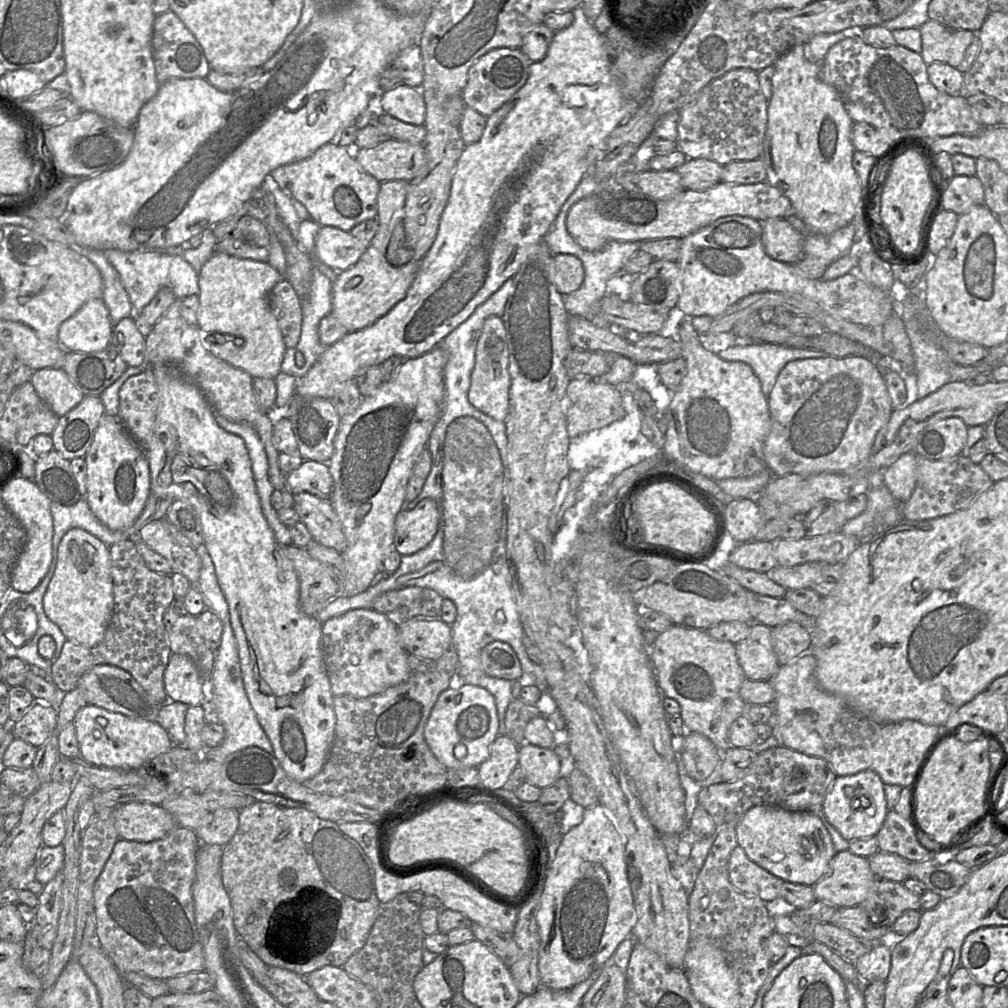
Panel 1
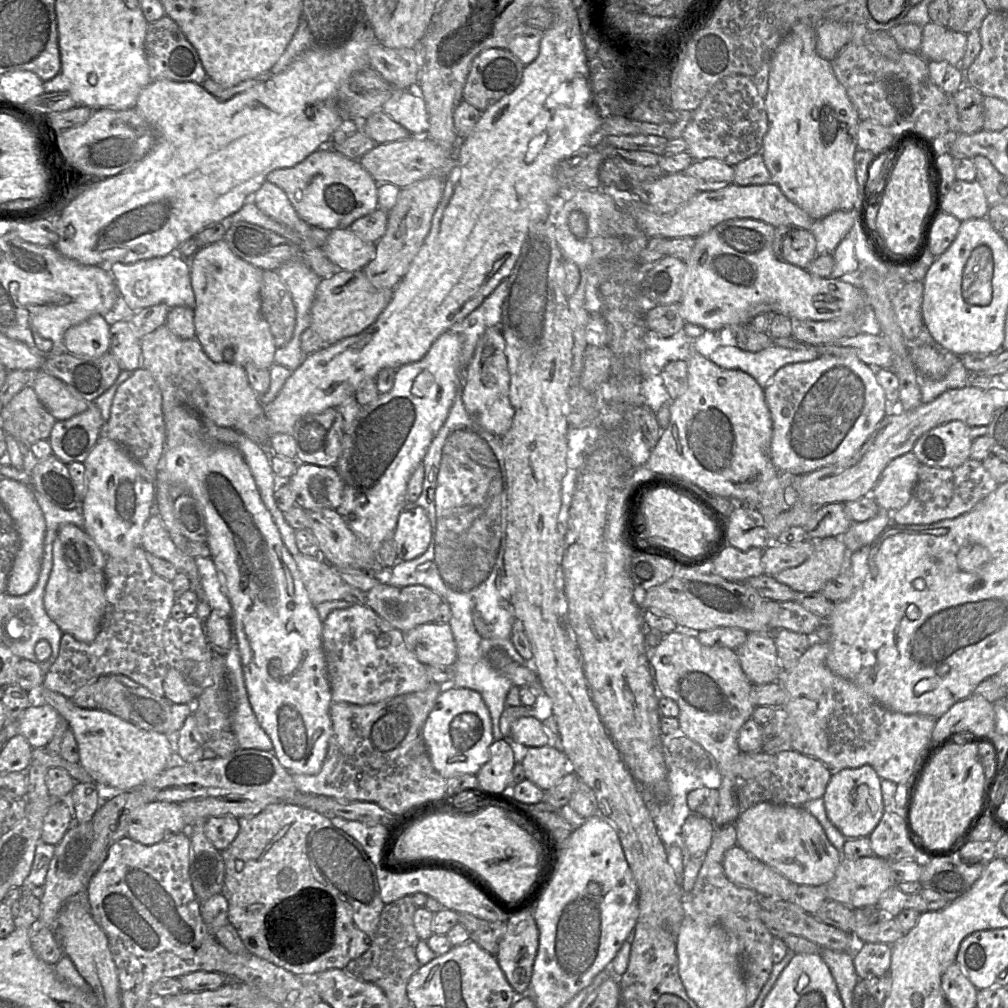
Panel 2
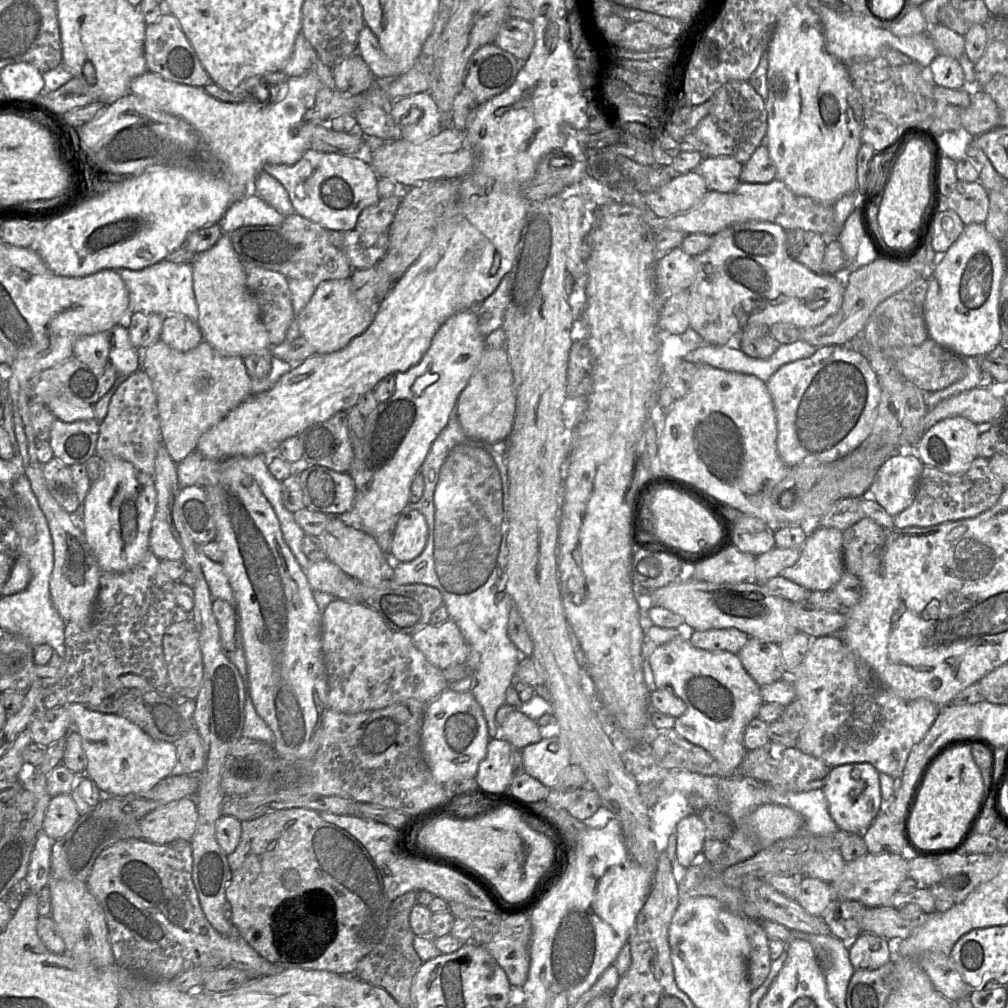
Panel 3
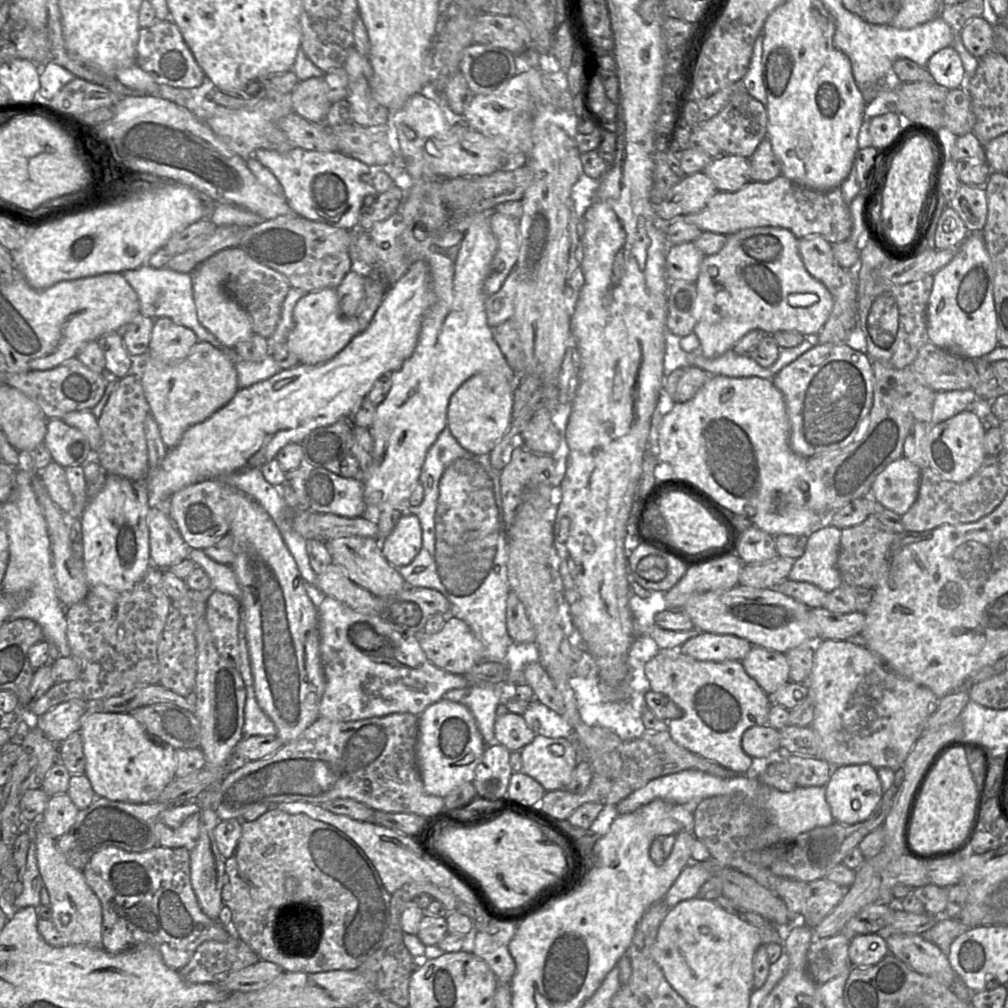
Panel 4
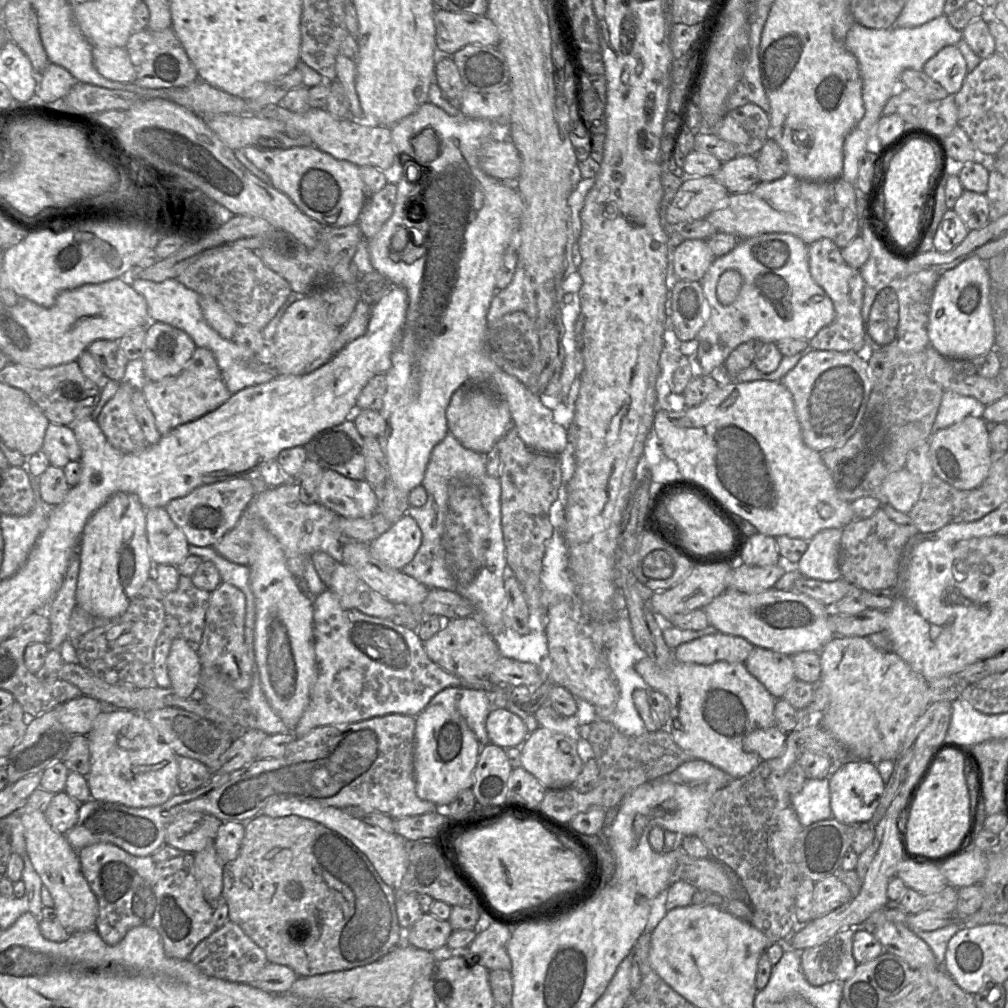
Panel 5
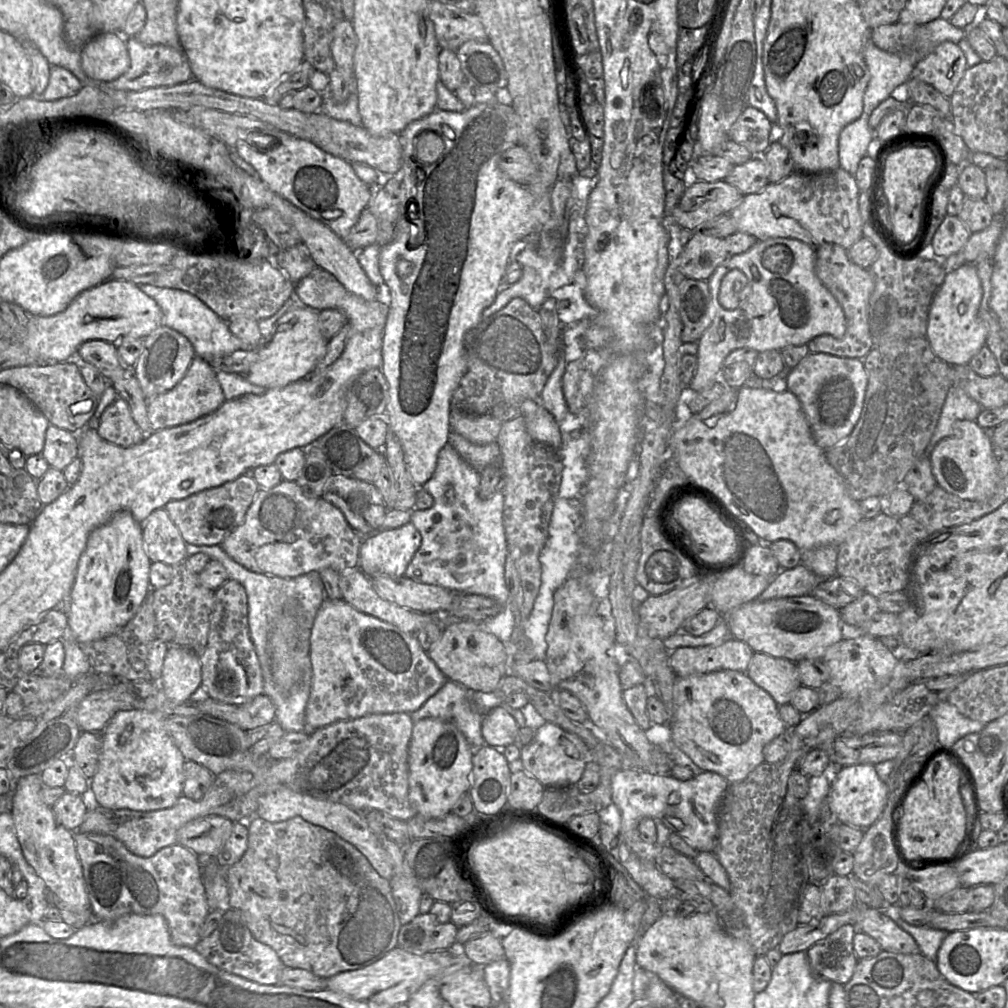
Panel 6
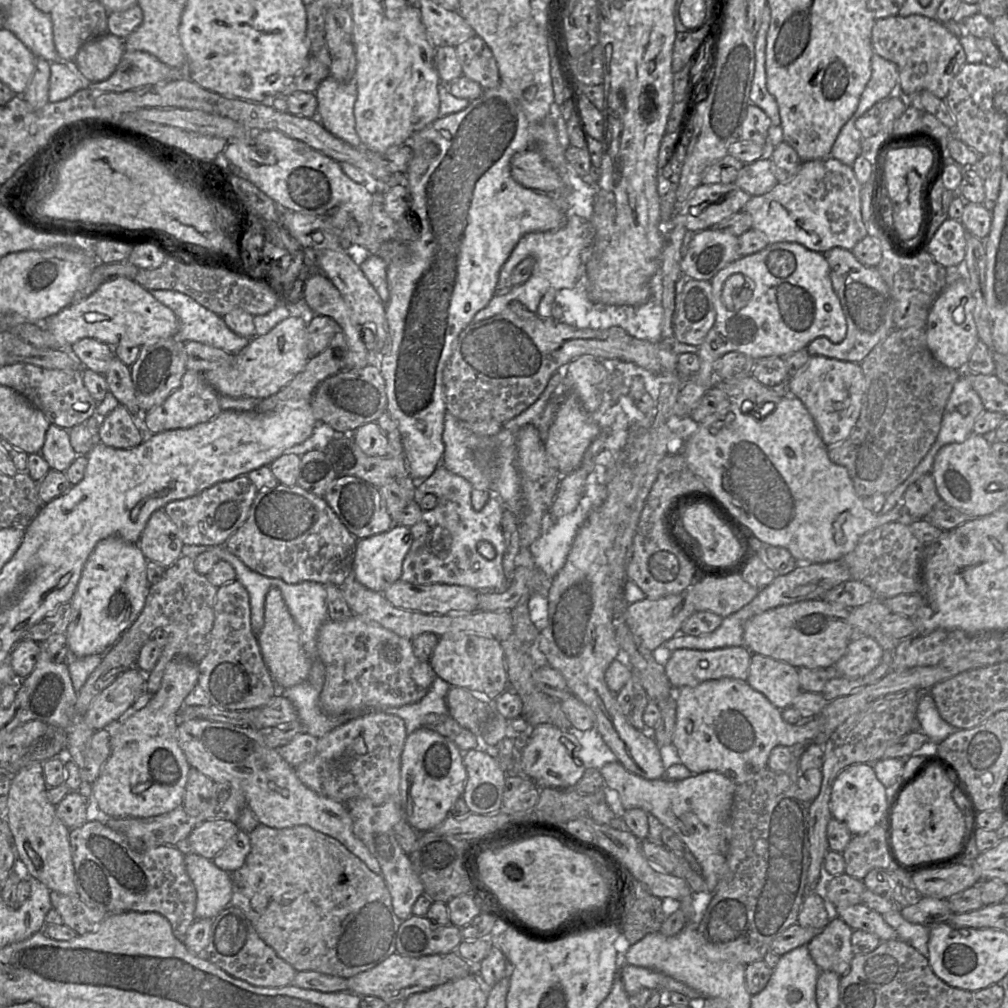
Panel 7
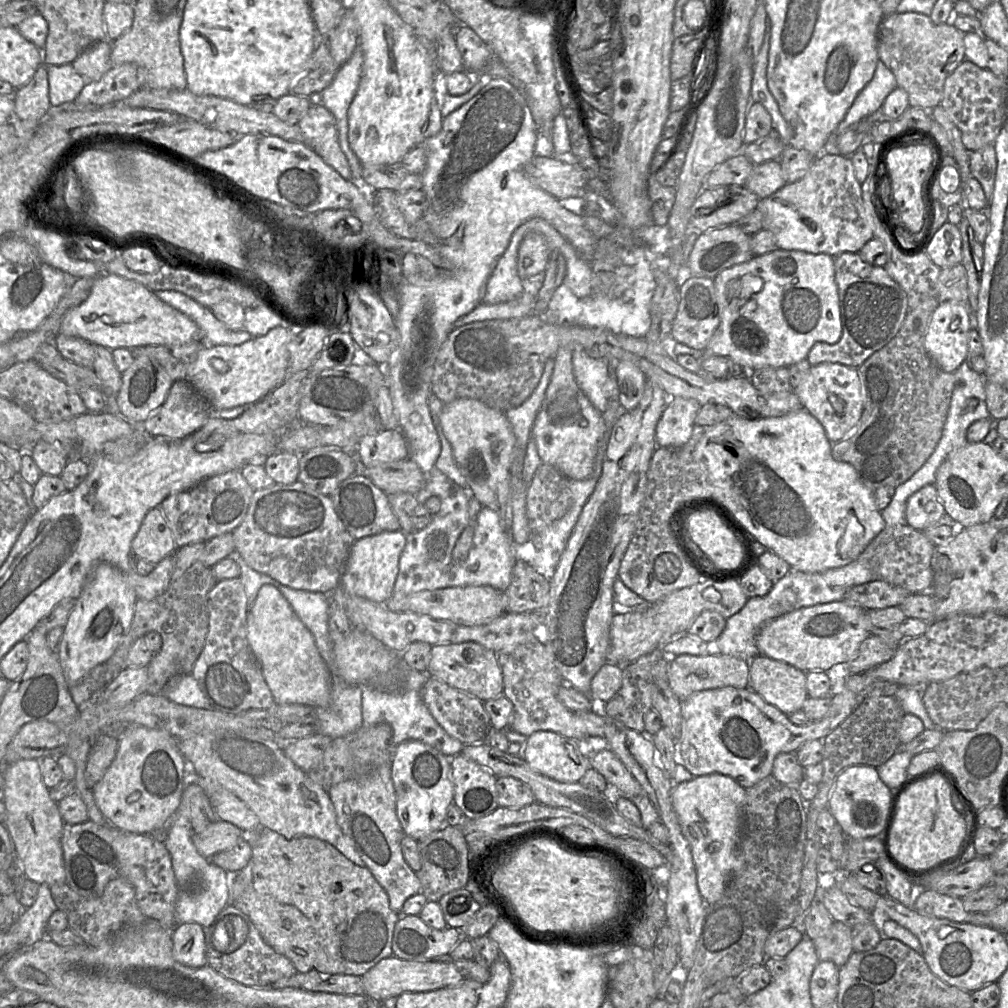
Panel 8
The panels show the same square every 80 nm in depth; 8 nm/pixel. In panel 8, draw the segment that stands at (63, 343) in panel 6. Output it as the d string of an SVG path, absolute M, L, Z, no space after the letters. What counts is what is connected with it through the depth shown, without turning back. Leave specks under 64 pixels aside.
M100 273L95 278L88 298L62 318L59 333L83 338L110 351L148 345L204 342L200 328L187 315L161 301L144 285L111 273Z

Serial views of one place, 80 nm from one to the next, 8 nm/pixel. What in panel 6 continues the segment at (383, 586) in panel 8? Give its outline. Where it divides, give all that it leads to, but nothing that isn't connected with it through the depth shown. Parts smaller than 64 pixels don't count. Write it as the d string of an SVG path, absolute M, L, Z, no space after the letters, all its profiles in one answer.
M412 522L397 528L376 531L369 536L363 537L359 548L357 568L370 579L380 575L399 578L404 575L420 543L420 533Z

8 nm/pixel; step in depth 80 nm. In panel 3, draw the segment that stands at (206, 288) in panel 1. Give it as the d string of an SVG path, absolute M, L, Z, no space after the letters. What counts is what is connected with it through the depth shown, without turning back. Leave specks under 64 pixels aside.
M229 234L192 262L193 291L198 307L197 325L203 340L223 356L245 357L270 348L268 333L262 323L256 299L246 286L243 262L235 253Z

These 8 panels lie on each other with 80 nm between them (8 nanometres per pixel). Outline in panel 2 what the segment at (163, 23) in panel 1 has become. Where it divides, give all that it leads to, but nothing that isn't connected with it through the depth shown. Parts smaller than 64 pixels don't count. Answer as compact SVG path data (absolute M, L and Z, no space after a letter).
M164 15L158 21L148 23L145 54L152 81L170 80L202 85L208 77L196 49L169 16Z

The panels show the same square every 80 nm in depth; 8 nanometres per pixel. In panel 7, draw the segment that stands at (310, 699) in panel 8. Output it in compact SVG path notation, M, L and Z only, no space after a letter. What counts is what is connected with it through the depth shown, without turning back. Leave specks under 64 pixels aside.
M277 588L268 591L264 602L264 625L256 635L262 659L278 690L295 686L308 678L311 660L303 651L297 626Z

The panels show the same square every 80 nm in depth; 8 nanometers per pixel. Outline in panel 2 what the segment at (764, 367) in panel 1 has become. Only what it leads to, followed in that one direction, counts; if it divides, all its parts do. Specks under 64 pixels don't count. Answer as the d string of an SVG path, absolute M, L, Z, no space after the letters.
M772 344L759 352L743 351L733 345L721 346L708 358L723 369L748 373L765 389L781 367L791 363L812 361L818 357L819 353L809 345L786 348Z

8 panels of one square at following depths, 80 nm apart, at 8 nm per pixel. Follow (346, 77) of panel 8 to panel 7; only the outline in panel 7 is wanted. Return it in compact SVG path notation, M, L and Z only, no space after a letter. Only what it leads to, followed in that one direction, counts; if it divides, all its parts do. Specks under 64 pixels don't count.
M330 75L323 80L315 91L318 102L316 118L334 136L352 147L361 146L360 138L356 132L354 105L357 99L357 85L355 75L348 82L341 83Z

